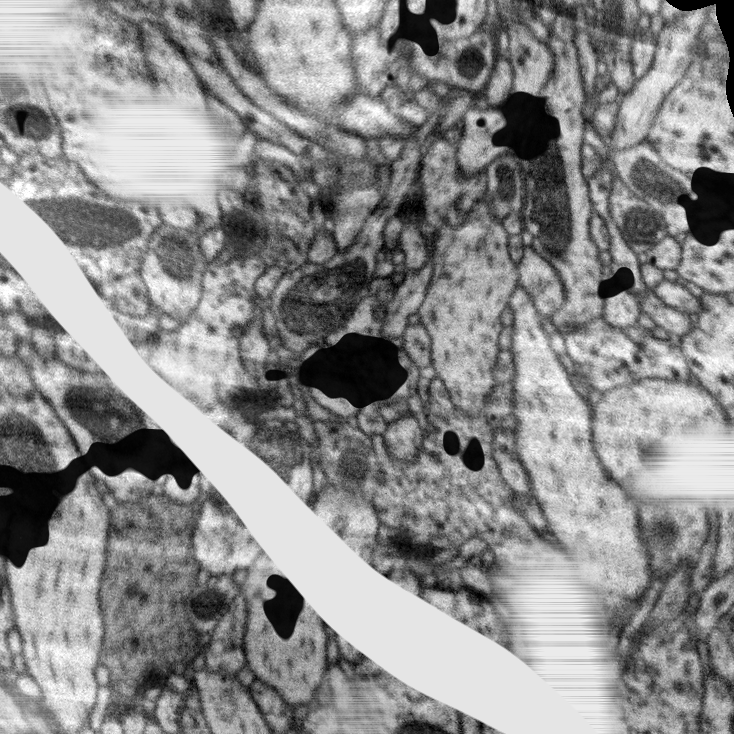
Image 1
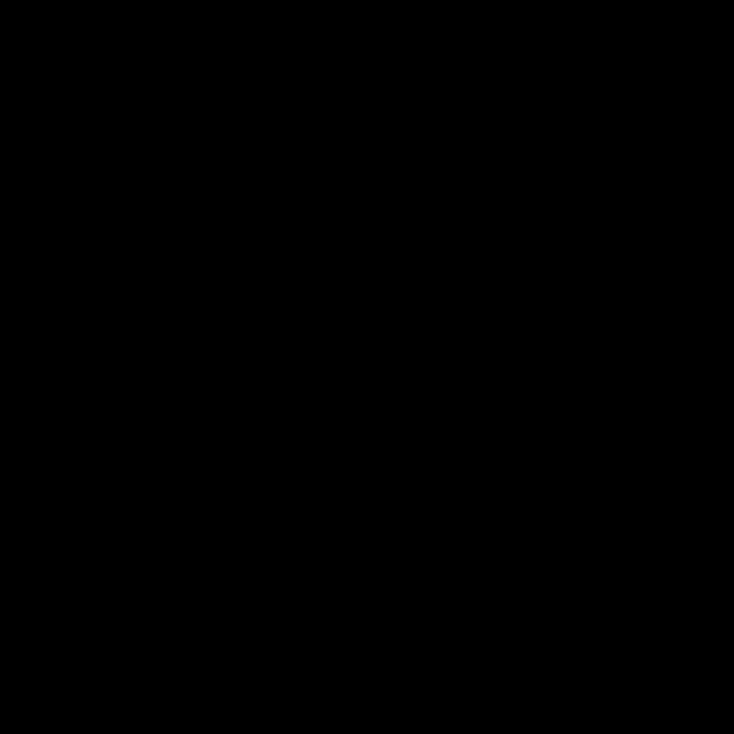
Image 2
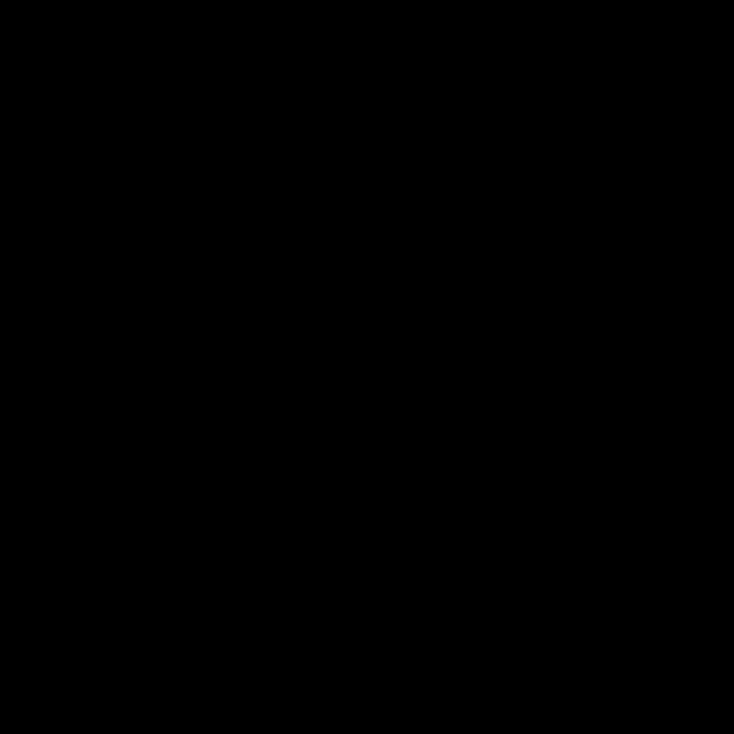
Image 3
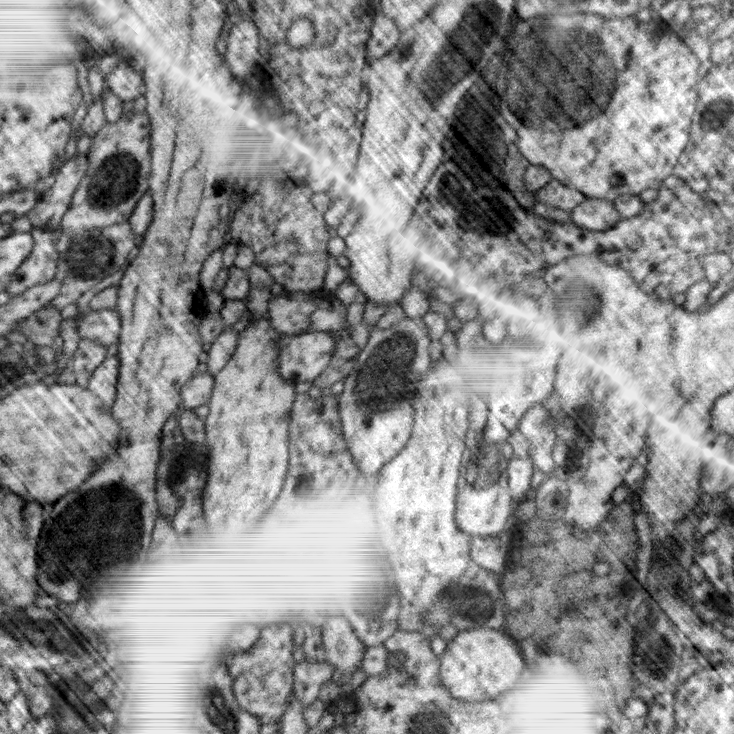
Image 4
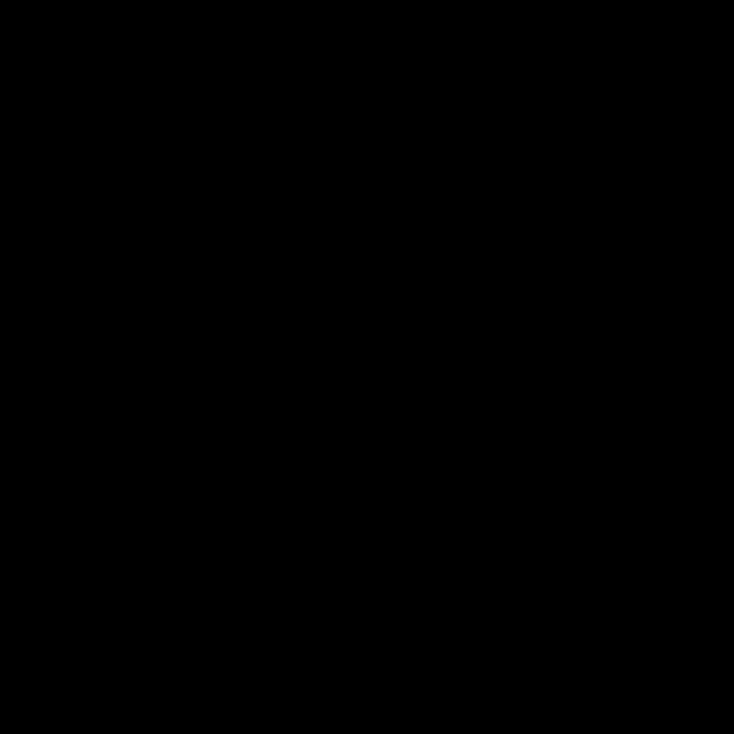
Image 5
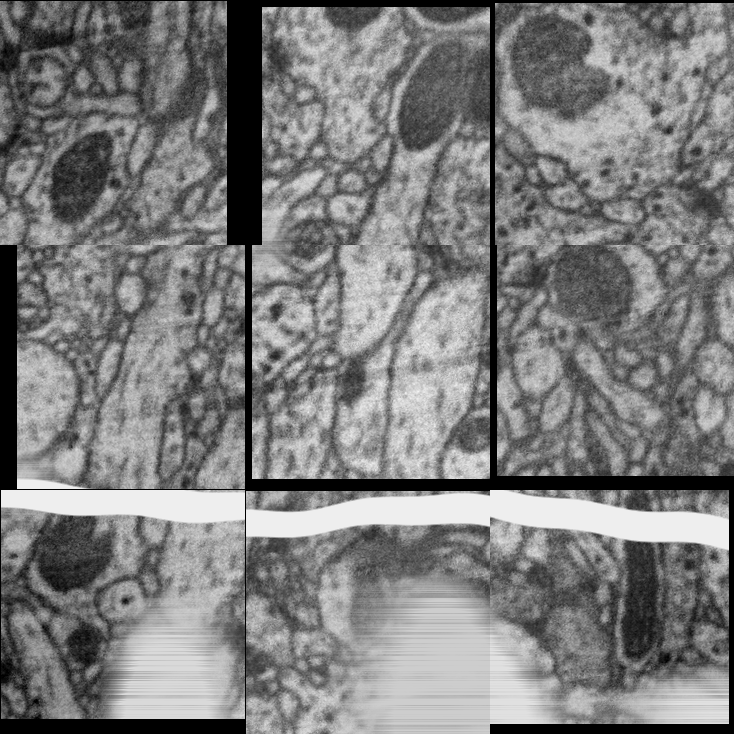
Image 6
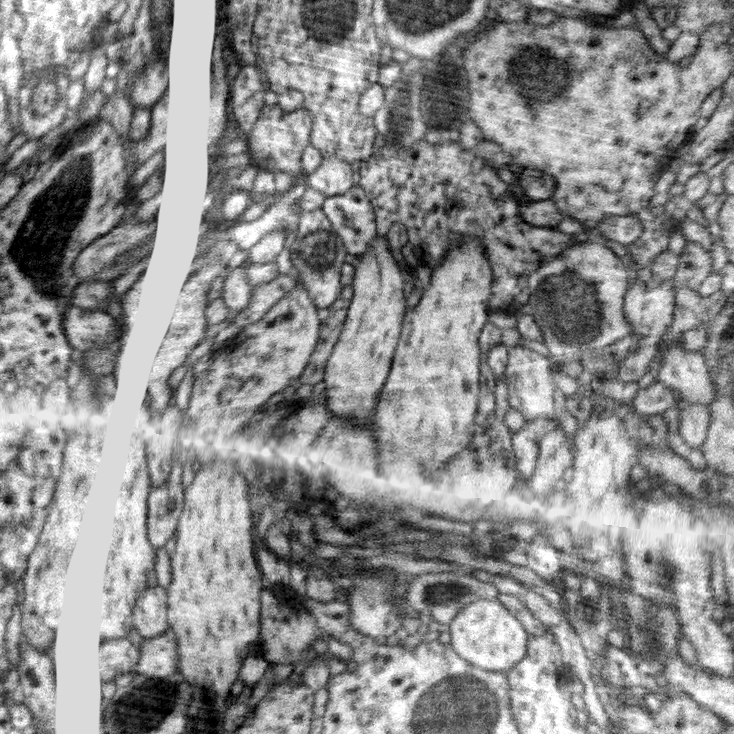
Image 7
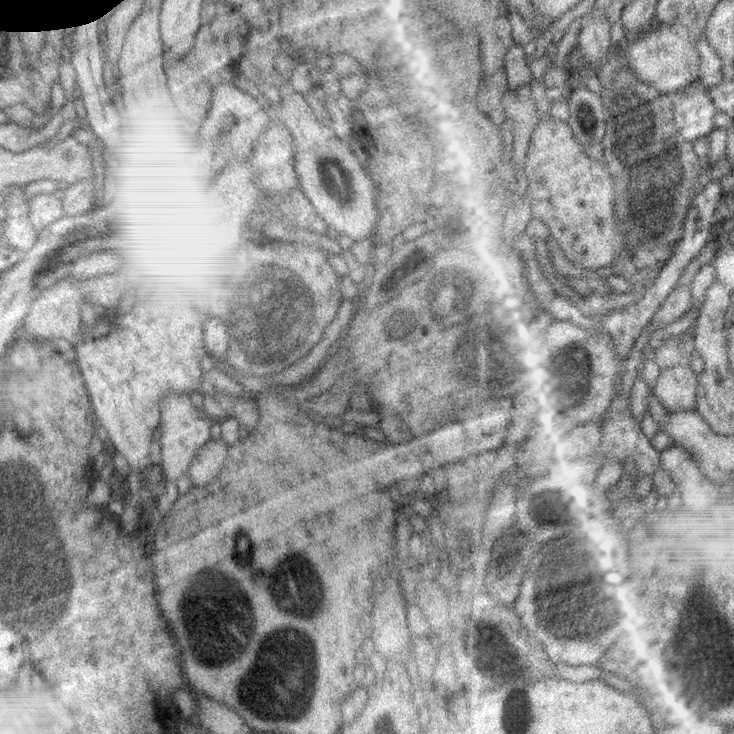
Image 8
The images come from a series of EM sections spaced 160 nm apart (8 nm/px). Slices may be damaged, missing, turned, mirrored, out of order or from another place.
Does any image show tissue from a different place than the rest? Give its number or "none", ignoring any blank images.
8

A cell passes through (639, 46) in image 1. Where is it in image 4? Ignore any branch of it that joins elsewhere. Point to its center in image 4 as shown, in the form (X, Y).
(125, 82)

